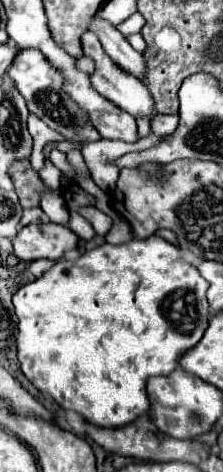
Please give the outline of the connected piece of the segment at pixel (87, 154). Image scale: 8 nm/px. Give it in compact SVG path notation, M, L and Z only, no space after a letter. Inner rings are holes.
M150 134L135 143L108 141L108 139L82 141L82 155L84 155L88 169L92 171L94 183L102 191L112 193L116 189L116 181L118 181L118 167L114 167L112 161L126 155L126 153L149 149L165 138Z

